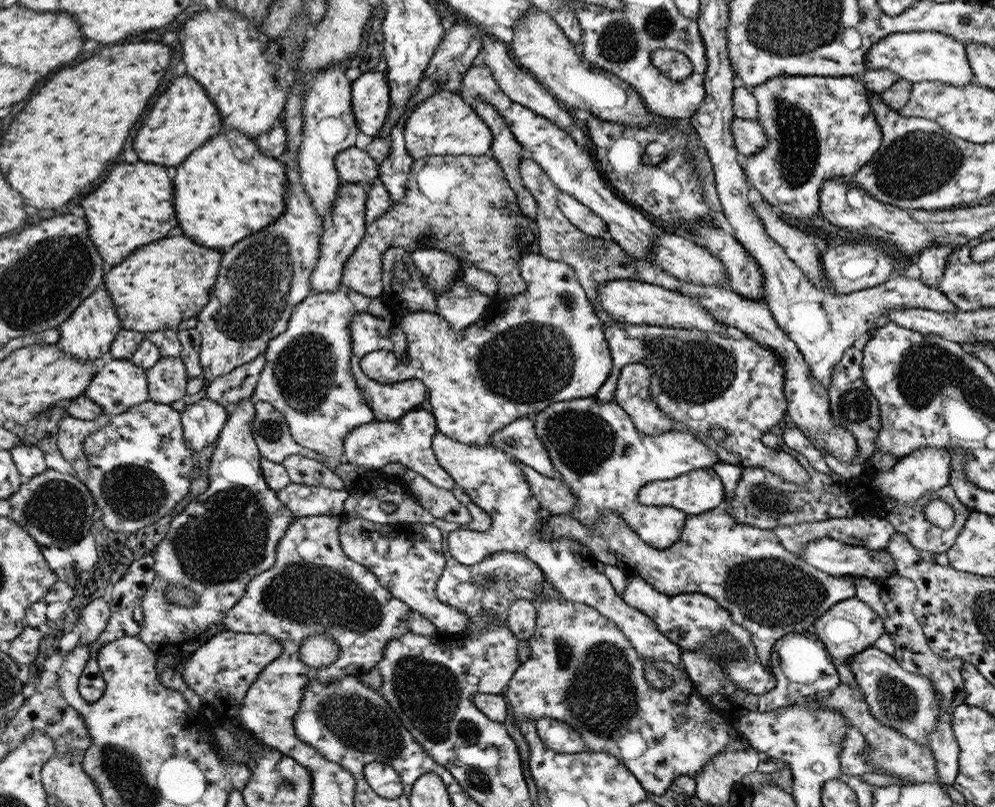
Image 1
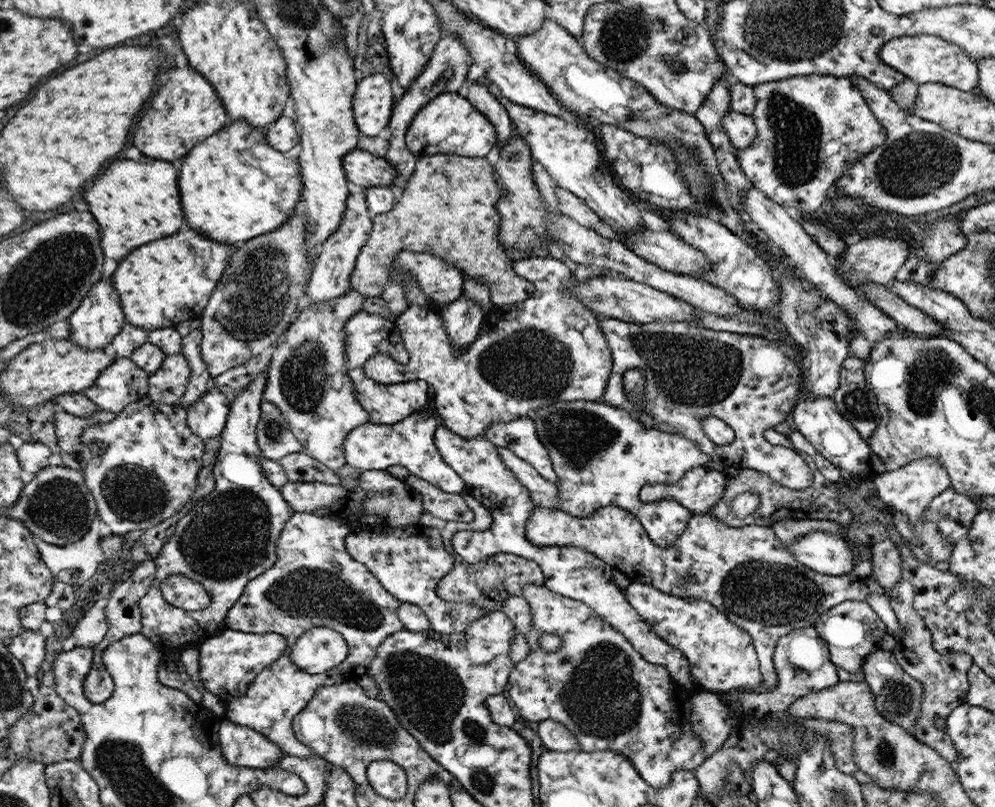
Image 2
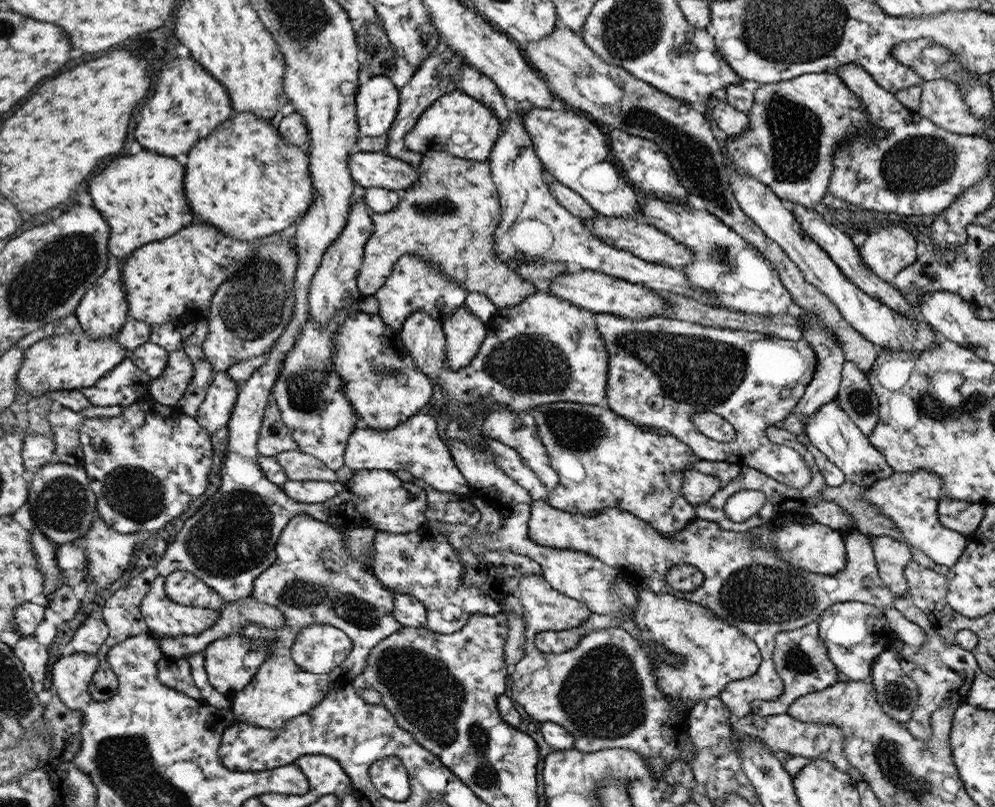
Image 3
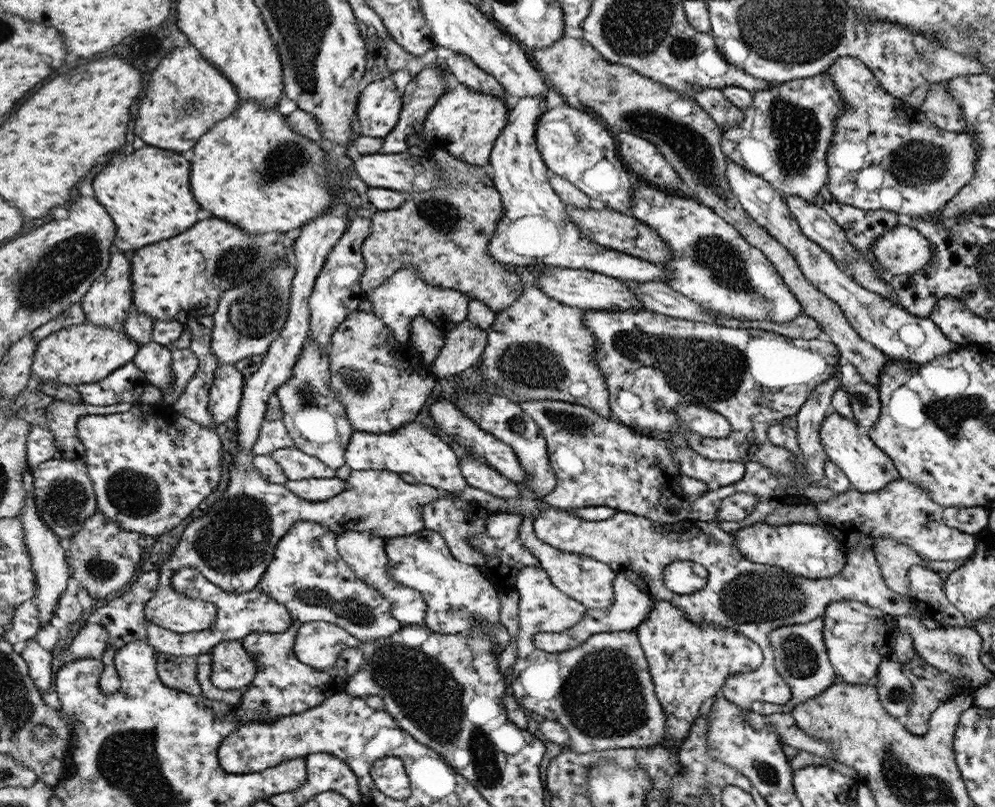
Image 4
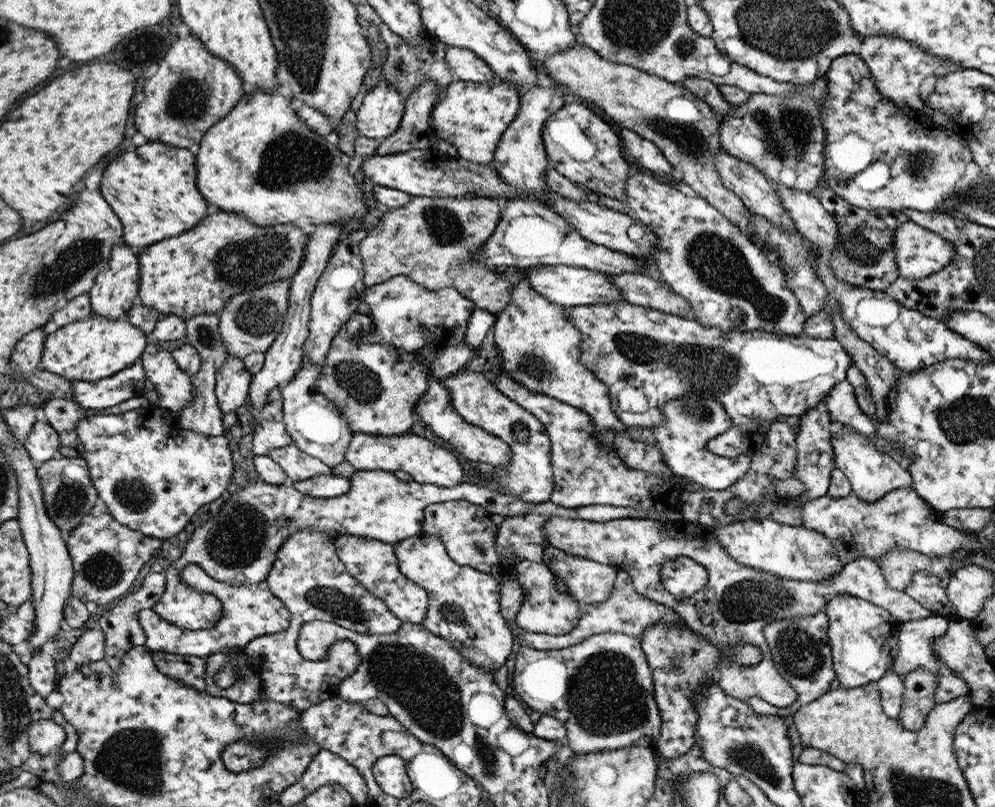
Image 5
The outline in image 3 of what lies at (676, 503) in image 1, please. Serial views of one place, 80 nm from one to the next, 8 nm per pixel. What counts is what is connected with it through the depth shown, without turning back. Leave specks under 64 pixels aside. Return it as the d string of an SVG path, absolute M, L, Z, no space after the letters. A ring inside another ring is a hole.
M690 469L684 476L684 486L682 486L682 497L690 502L694 508L708 502L724 486L720 477L712 476L710 473L700 472Z

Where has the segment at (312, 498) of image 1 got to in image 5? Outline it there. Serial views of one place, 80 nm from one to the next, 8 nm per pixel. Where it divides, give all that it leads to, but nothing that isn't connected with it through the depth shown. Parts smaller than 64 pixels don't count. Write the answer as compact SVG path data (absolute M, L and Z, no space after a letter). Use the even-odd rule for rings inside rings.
M333 473L316 476L305 481L293 481L289 485L301 492L302 495L314 499L334 499L346 495L346 492L352 487L350 478Z

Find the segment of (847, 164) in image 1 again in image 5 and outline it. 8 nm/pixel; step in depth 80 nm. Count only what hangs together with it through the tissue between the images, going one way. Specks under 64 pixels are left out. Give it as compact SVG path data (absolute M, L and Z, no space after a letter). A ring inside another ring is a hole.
M814 80L813 83L800 85L800 94L794 96L770 96L766 94L754 94L746 103L740 106L734 105L733 110L721 120L720 141L722 149L730 156L746 162L754 169L764 173L772 180L775 186L780 184L786 188L794 188L802 192L812 193L818 186L822 174L824 174L824 125L823 108L824 97L828 93L826 80Z

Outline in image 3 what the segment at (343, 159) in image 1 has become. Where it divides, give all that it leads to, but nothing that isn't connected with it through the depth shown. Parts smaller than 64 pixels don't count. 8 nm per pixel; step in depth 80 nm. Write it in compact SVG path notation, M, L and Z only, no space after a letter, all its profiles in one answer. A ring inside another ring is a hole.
M359 151L349 159L353 179L365 189L376 187L403 192L419 181L420 168L412 169L408 163L384 153Z

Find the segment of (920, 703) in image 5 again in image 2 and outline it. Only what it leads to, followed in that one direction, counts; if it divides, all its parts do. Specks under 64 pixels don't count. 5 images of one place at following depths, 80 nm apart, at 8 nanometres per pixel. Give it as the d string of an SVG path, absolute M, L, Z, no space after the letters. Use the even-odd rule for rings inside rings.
M900 580L896 587L885 589L885 597L888 599L892 610L897 614L898 624L904 629L904 638L897 638L897 647L892 649L892 654L897 657L898 664L911 677L921 681L925 685L925 698L921 708L921 718L914 725L913 735L930 748L937 749L953 770L957 769L958 749L954 741L950 738L948 731L939 729L935 720L941 716L946 718L954 708L966 703L969 680L967 679L967 668L973 664L972 657L965 652L950 652L940 654L932 649L932 635L928 627L924 624L922 617L915 611L913 600L915 588L910 581Z

